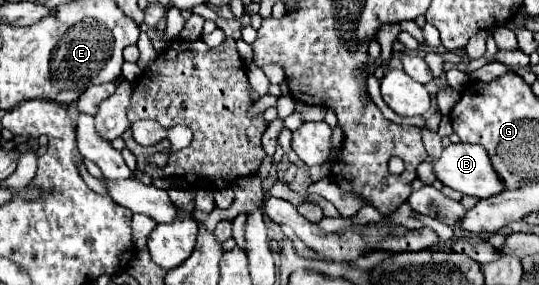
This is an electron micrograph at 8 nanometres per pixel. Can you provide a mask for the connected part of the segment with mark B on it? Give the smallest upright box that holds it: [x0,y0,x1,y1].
[432,144,504,198]

